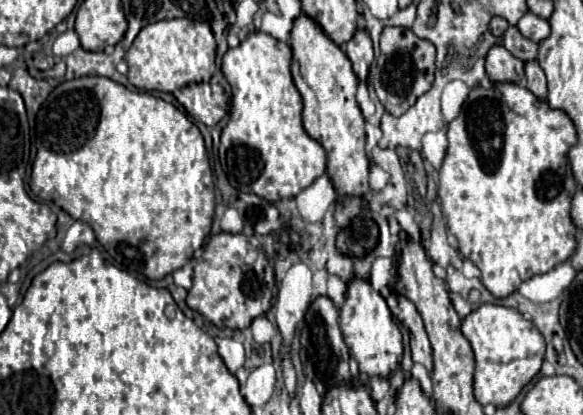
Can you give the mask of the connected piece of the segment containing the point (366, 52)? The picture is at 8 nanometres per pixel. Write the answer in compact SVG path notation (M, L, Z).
M358 29L354 33L354 37L346 43L346 55L352 61L354 73L360 79L366 79L368 75L368 67L374 61L374 49L372 49L372 39L368 35L368 31Z

